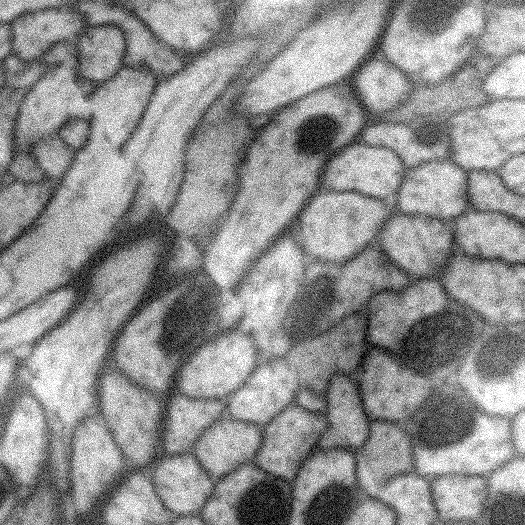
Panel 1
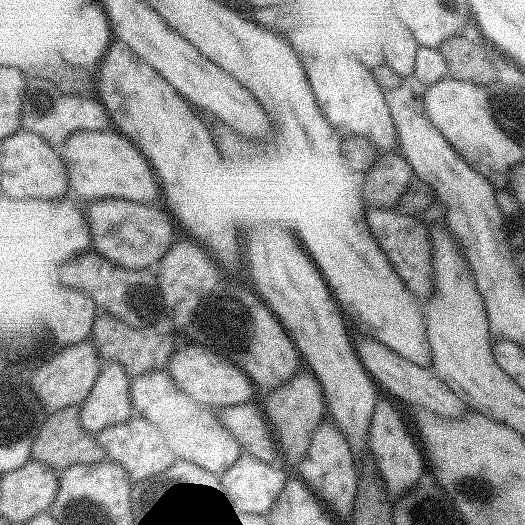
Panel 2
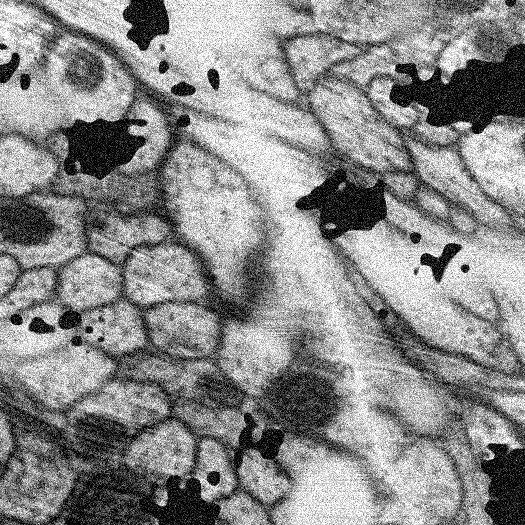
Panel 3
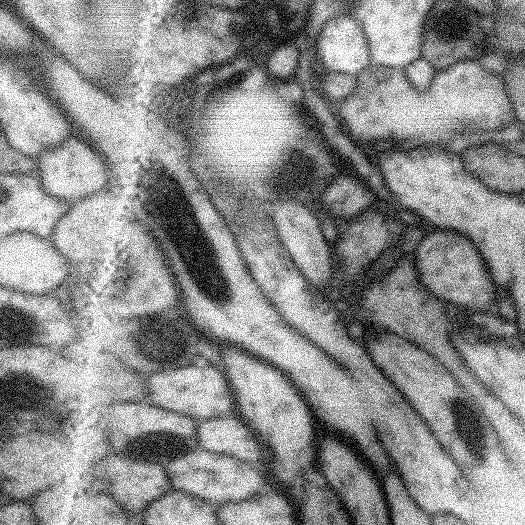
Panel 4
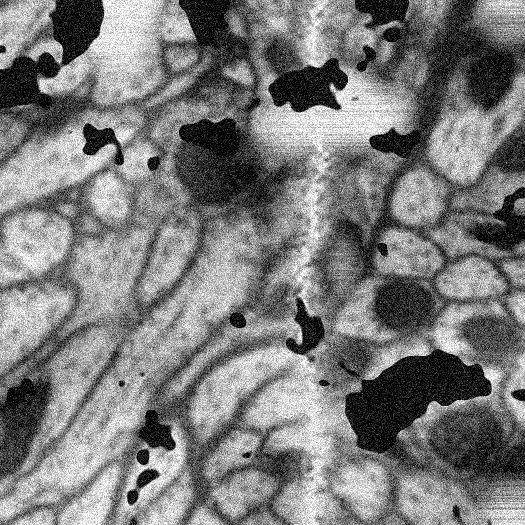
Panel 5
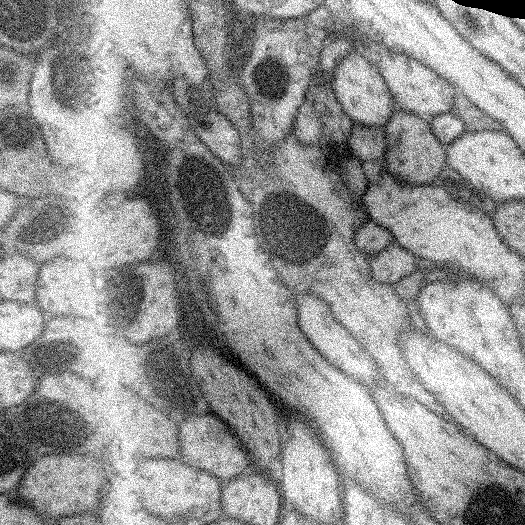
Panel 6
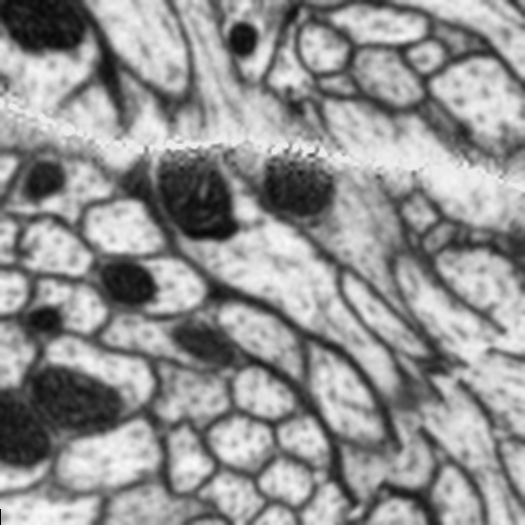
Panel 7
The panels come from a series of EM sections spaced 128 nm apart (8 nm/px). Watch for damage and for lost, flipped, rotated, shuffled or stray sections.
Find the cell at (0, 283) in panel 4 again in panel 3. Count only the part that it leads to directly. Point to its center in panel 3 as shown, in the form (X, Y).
(87, 282)

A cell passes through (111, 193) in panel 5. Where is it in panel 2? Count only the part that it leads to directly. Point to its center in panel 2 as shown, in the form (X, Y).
(391, 175)

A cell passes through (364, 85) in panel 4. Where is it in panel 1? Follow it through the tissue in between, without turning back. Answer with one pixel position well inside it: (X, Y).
(31, 35)

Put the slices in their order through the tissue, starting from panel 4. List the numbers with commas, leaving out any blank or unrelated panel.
4, 5, 6, 7, 1, 2, 3

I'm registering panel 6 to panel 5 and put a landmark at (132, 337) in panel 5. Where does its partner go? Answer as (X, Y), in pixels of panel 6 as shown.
(353, 385)

